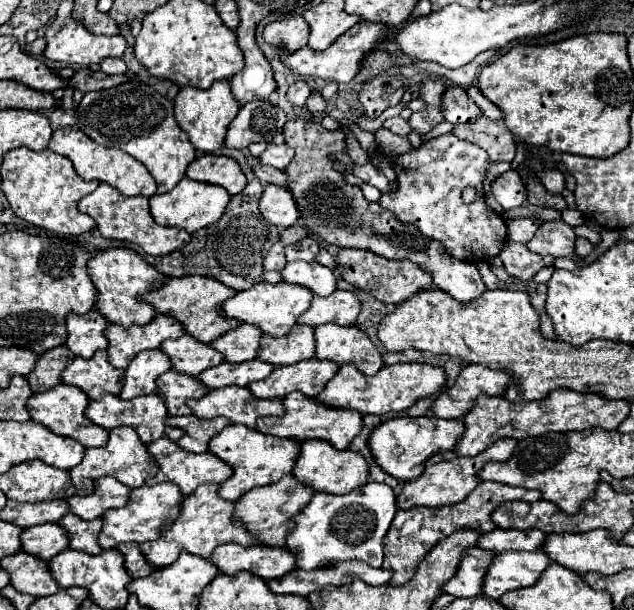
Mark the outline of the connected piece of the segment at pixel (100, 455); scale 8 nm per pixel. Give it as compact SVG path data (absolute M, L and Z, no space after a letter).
M119 426L119 428L113 428L113 432L109 432L109 442L105 448L87 448L85 450L83 462L71 470L71 482L75 488L79 488L79 482L83 478L97 480L101 476L113 476L129 488L139 488L145 484L145 480L153 478L157 474L157 470L159 470L157 462L149 454L147 446L137 438L135 430L129 430L129 426Z

